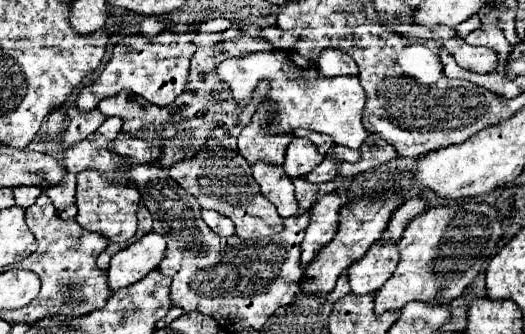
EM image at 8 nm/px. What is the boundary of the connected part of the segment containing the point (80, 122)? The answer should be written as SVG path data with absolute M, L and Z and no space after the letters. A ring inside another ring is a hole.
M71 102L69 106L67 106L67 116L71 118L69 120L69 126L67 126L67 130L63 132L63 136L61 136L61 144L65 146L65 148L69 148L71 144L75 144L75 142L81 142L81 140L85 140L89 134L93 134L101 124L103 124L103 120L105 120L105 116L95 108L95 110L89 110L89 112L79 112L77 110L77 106L75 106L75 102Z

